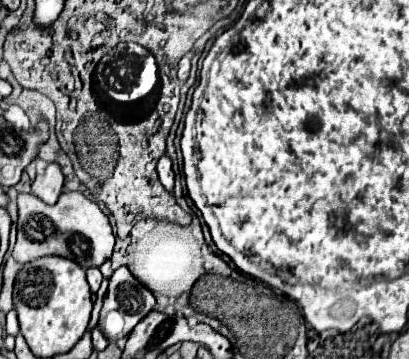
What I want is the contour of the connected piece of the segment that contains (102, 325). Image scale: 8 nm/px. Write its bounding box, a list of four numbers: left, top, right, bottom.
[99,267,155,343]

